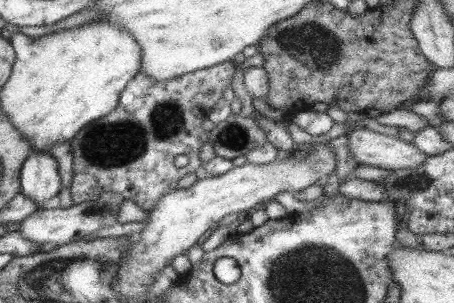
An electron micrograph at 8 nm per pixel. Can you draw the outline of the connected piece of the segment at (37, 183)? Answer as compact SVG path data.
M32 152L19 173L20 194L41 207L61 190L59 176L57 164L47 152Z

